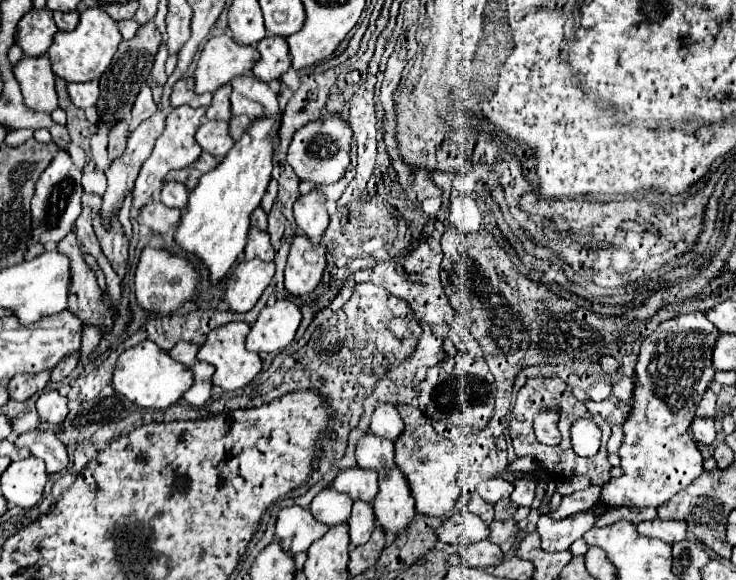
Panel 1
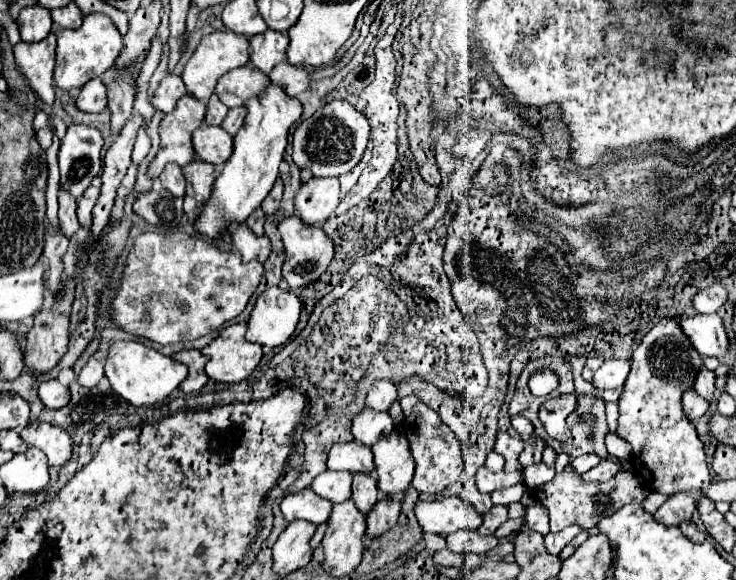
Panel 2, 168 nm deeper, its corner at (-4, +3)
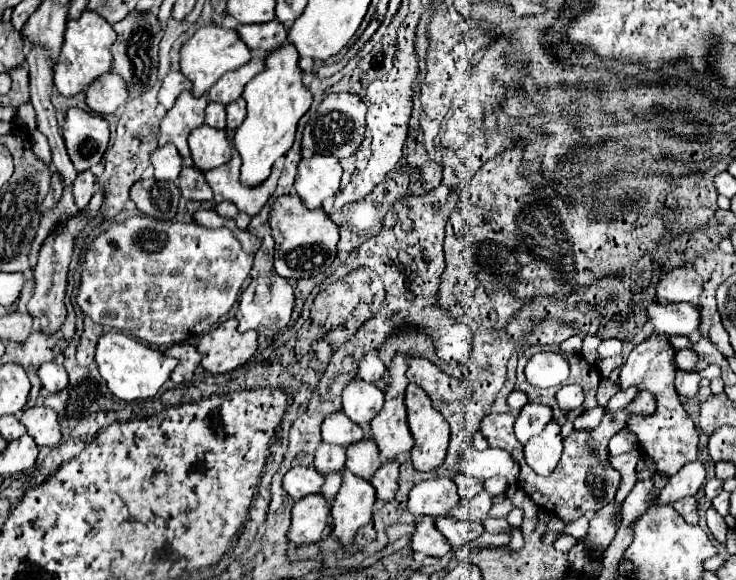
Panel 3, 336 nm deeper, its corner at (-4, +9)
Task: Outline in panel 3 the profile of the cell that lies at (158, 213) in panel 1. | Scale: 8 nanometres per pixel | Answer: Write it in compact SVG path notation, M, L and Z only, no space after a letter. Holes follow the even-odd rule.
M147 178L131 186L131 200L137 204L139 212L157 220L173 220L173 216L177 214L179 198L181 192L173 182Z

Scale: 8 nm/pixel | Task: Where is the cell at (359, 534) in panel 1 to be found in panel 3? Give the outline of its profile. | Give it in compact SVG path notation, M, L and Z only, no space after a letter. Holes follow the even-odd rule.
M365 436L359 442L347 446L345 468L361 478L373 478L377 466L381 466L381 456L377 442L371 436Z

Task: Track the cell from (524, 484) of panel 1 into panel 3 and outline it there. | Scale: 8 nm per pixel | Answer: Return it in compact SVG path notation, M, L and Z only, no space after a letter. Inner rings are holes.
M527 402L515 422L515 434L521 440L521 444L525 444L525 440L529 440L533 434L541 434L541 430L545 428L545 422L549 422L549 418L553 418L551 406Z

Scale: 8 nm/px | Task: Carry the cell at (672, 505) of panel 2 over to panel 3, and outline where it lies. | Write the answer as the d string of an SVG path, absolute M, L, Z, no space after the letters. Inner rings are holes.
M693 460L685 464L677 474L673 474L659 496L661 504L673 504L679 498L695 496L705 482L705 466L701 460Z

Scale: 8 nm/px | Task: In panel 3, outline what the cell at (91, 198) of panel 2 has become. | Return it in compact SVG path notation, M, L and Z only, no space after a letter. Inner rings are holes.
M85 170L85 172L77 174L77 178L73 182L73 196L75 196L75 204L77 204L79 210L83 210L89 204L91 196L95 192L95 182L97 180L91 174L91 170Z

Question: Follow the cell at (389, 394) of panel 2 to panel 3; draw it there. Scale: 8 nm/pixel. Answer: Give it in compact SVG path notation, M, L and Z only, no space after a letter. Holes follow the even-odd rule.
M369 350L363 354L363 358L359 360L359 372L361 378L365 378L367 382L375 382L379 378L383 378L385 374L385 364L379 360L377 350Z

